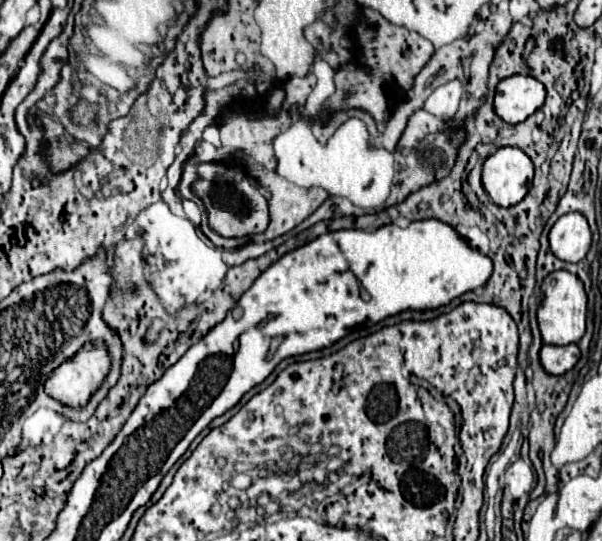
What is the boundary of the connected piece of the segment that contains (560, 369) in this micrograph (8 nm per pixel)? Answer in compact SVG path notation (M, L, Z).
M575 343L571 345L543 345L539 351L541 365L549 375L563 375L571 371L579 359L579 347Z

